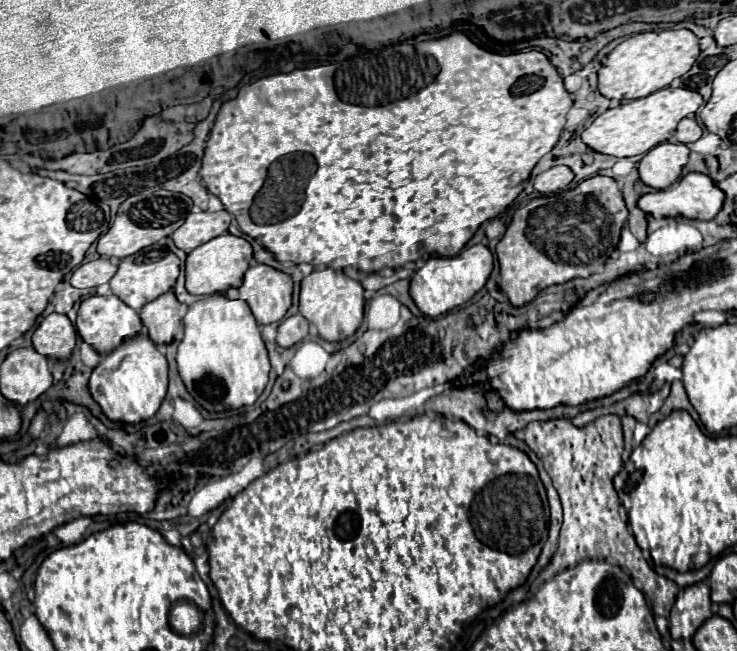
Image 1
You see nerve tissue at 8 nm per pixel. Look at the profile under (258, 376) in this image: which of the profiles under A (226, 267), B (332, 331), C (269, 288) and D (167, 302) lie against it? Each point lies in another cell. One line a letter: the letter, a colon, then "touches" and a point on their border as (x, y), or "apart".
A: touches (214, 293)
B: apart
C: touches (250, 310)
D: touches (182, 321)

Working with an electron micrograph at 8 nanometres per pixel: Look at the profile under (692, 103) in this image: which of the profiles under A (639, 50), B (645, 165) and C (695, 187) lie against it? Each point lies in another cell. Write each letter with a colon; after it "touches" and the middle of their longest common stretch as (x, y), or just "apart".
A: touches (647, 95)
B: touches (657, 145)
C: apart

